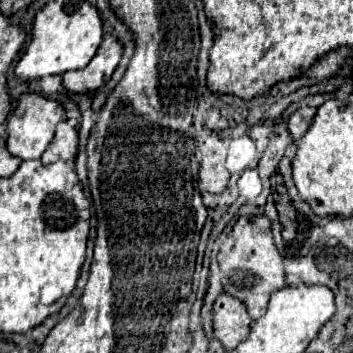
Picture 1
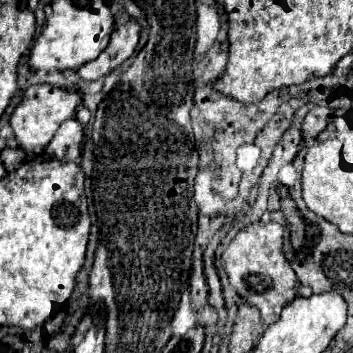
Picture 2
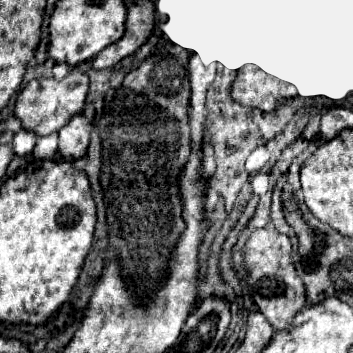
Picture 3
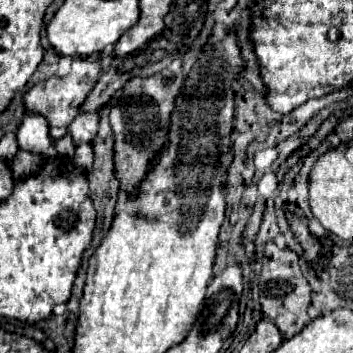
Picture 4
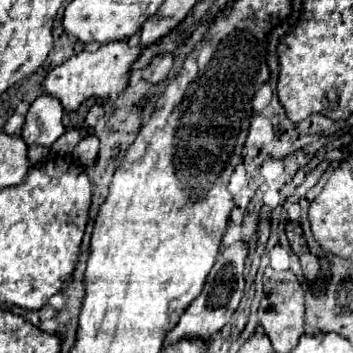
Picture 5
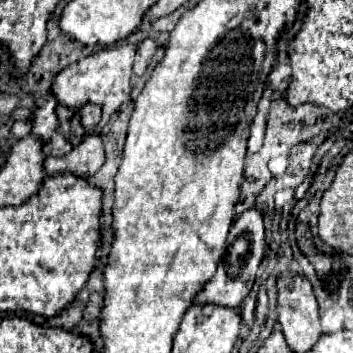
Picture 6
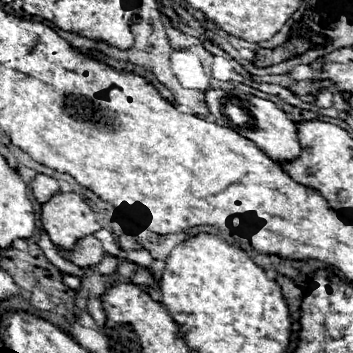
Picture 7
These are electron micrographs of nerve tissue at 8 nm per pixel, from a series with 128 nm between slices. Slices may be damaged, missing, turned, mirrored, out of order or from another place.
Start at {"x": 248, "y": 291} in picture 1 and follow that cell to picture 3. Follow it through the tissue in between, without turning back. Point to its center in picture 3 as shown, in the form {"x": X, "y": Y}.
{"x": 279, "y": 294}

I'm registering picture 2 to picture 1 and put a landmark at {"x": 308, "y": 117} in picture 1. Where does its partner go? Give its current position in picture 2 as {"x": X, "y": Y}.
{"x": 308, "y": 117}

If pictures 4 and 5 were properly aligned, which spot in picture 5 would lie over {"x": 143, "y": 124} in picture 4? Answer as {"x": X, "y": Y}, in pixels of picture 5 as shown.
{"x": 147, "y": 122}

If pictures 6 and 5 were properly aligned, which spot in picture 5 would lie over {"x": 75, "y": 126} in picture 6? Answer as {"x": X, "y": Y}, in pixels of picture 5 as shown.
{"x": 79, "y": 119}

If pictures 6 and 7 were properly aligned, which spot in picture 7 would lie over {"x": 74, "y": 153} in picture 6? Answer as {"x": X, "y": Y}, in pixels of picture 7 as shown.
{"x": 136, "y": 273}

